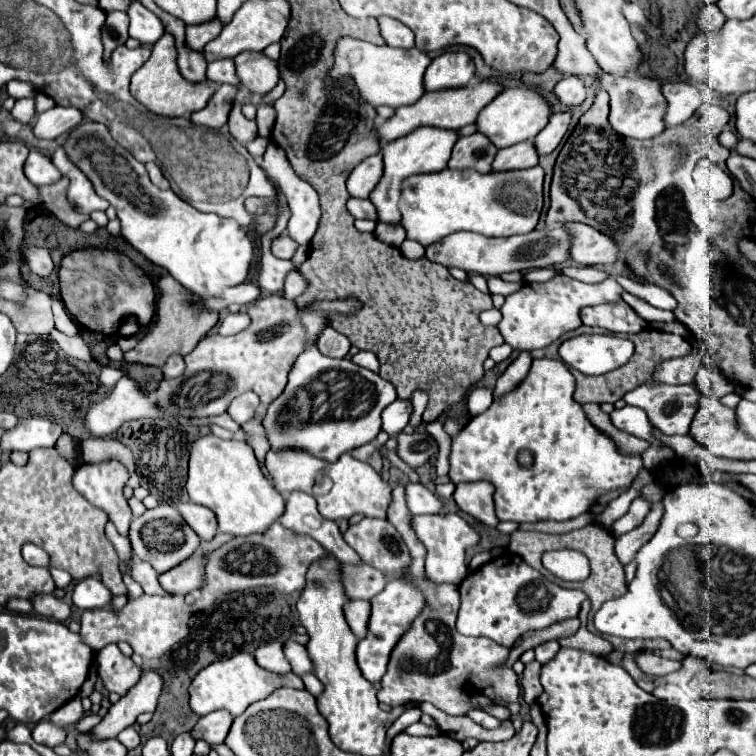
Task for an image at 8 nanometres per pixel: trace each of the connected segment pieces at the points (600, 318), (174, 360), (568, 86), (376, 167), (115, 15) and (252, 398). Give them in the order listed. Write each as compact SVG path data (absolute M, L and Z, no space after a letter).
M610 302L610 304L598 304L588 306L580 312L582 322L586 326L598 326L614 334L636 334L648 326L646 320L642 320L626 302Z
M170 356L162 368L164 378L180 378L180 374L184 372L184 360L182 356Z
M568 76L554 86L554 96L562 106L578 106L586 98L586 86L578 76Z
M382 152L366 158L364 162L360 162L350 178L348 178L348 192L350 196L356 196L356 198L368 198L370 192L376 188L376 184L380 182L382 178L382 172L384 172L384 166L382 166Z
M108 12L102 28L104 50L112 52L116 46L124 44L128 38L128 14L126 12Z
M244 392L244 394L236 396L236 398L230 402L228 414L232 416L234 422L244 424L244 422L248 422L248 420L254 416L254 412L256 412L258 406L260 406L258 396L256 396L254 392Z

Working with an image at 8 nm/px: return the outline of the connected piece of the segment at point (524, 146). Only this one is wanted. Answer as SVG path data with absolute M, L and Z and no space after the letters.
M520 142L516 146L498 150L494 162L492 162L492 170L524 170L524 168L532 168L538 164L538 152L534 148L532 142Z

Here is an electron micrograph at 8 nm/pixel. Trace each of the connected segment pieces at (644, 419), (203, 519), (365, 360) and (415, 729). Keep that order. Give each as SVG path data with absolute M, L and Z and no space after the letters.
M628 406L626 410L614 410L610 414L610 418L612 418L612 424L618 430L624 430L624 432L630 432L630 434L634 434L638 438L644 438L652 446L668 446L668 444L664 444L664 442L660 442L660 440L654 438L652 424L648 422L648 416L640 408Z
M180 502L178 506L178 512L182 514L184 522L200 536L200 540L212 540L214 534L218 532L218 522L216 522L216 516L212 514L212 510L200 506L200 504L194 504L194 502Z
M358 352L356 356L352 356L352 362L356 362L356 364L362 366L362 368L368 368L368 370L372 370L372 372L378 372L378 370L380 370L378 358L376 358L372 352Z
M416 722L416 724L408 726L404 732L406 732L406 734L410 734L410 736L436 736L436 734L440 734L438 730L428 728L428 726L424 726L422 722Z

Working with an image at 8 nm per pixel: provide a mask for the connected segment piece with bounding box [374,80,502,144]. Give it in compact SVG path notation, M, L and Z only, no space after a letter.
M482 80L474 86L466 86L466 88L456 88L456 90L438 90L432 94L424 94L418 102L410 104L410 106L402 106L396 108L396 114L392 118L388 118L384 124L376 126L374 132L380 138L382 144L386 142L394 142L406 134L410 134L412 130L420 128L420 126L436 126L436 128L446 128L446 130L458 130L466 124L474 124L478 118L478 112L500 92L502 88L494 82Z

